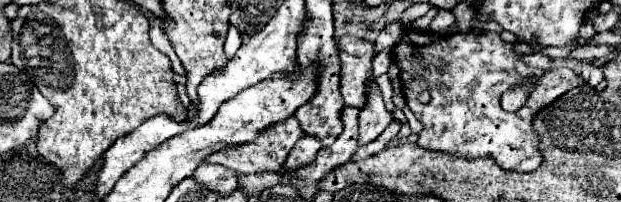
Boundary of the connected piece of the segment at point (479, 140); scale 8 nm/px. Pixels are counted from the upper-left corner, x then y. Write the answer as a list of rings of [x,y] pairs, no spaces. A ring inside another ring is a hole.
[[[414,27],[404,29],[402,37],[398,39],[398,43],[392,49],[392,59],[400,67],[400,81],[402,81],[402,91],[404,91],[406,103],[408,103],[410,111],[416,115],[416,119],[424,125],[420,139],[418,139],[418,145],[422,149],[444,151],[444,153],[450,153],[454,157],[466,157],[466,159],[492,157],[496,161],[496,165],[502,167],[504,171],[518,171],[518,173],[536,171],[544,161],[544,157],[538,149],[540,137],[532,127],[536,113],[540,109],[548,107],[552,101],[556,101],[566,91],[580,87],[584,81],[580,77],[576,77],[570,67],[556,65],[552,73],[544,73],[544,75],[536,77],[536,89],[532,91],[532,95],[528,97],[528,101],[522,109],[518,109],[515,113],[507,112],[501,107],[502,93],[510,85],[520,83],[522,79],[530,77],[530,75],[516,73],[518,67],[524,67],[520,57],[522,55],[514,51],[512,43],[504,43],[500,39],[500,35],[492,33],[492,31],[486,31],[486,33],[472,33],[470,31],[466,35],[462,35],[462,33],[438,35],[434,31],[418,31]],[[422,91],[430,91],[432,101],[428,105],[418,103],[418,95]]]

